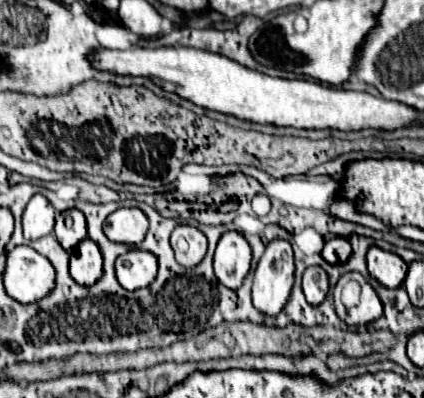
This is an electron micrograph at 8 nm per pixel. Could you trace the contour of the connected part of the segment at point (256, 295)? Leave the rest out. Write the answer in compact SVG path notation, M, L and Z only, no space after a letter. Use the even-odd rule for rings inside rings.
M289 241L269 243L253 277L253 305L263 315L275 317L285 307L293 289L293 249Z

